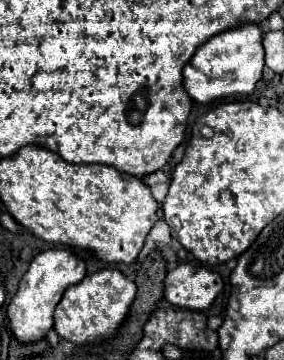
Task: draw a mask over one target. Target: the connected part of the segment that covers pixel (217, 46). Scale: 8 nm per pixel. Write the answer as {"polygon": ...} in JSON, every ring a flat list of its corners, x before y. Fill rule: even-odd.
{"polygon":[[257,23,241,25,203,43,183,69,185,89,197,103,207,103,225,95,251,93,263,71,263,31]]}

